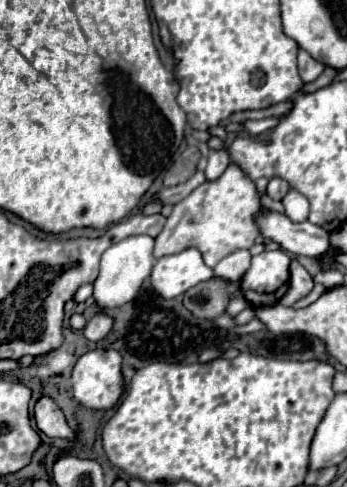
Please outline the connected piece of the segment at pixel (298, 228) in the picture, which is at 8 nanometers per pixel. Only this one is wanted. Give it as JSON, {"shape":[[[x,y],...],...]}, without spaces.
{"shape":[[[278,212],[256,218],[264,238],[270,238],[292,254],[318,258],[328,250],[328,232],[312,222],[292,222]]]}

